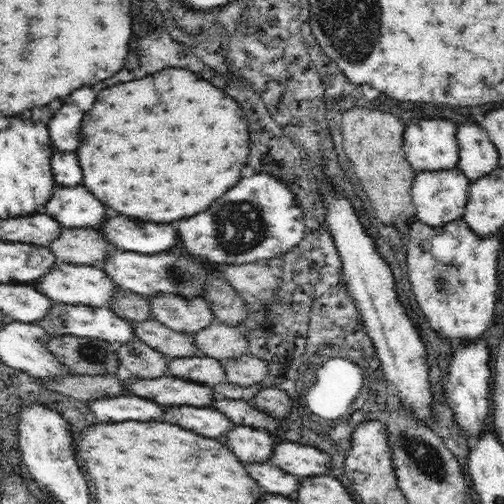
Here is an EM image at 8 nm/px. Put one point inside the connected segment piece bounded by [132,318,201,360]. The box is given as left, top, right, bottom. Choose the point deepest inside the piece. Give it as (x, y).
(174, 344)

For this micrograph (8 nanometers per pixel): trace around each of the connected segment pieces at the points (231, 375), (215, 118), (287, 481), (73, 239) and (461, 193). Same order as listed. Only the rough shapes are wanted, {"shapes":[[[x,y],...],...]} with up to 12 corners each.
{"shapes":[[[260,356],[223,359],[227,382],[260,383],[268,364]],[[186,68],[98,92],[78,162],[126,216],[204,212],[248,132]],[[246,464],[248,474],[270,494],[290,496],[303,477],[274,464]],[[62,227],[48,244],[58,262],[104,266],[108,242],[96,230]],[[458,166],[415,174],[415,215],[428,226],[463,216],[471,180]]]}

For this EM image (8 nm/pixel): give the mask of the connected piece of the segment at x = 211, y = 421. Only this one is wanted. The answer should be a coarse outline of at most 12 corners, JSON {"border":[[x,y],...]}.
{"border":[[170,406],[164,422],[222,438],[231,420],[212,408]]}

